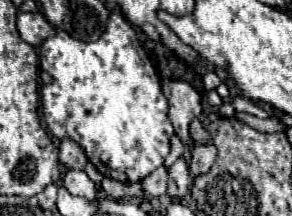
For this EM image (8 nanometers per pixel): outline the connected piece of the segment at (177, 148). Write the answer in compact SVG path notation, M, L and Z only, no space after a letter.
M173 136L173 138L171 138L171 150L169 150L169 156L165 158L165 160L167 160L165 166L169 168L181 154L183 154L183 142L181 142L177 136Z

